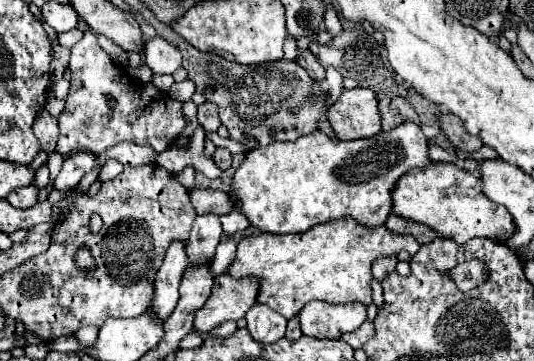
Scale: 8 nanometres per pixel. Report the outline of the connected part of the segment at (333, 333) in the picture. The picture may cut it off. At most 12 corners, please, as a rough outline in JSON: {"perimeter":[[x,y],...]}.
{"perimeter":[[311,301],[299,311],[303,335],[339,339],[355,331],[359,303]]}

